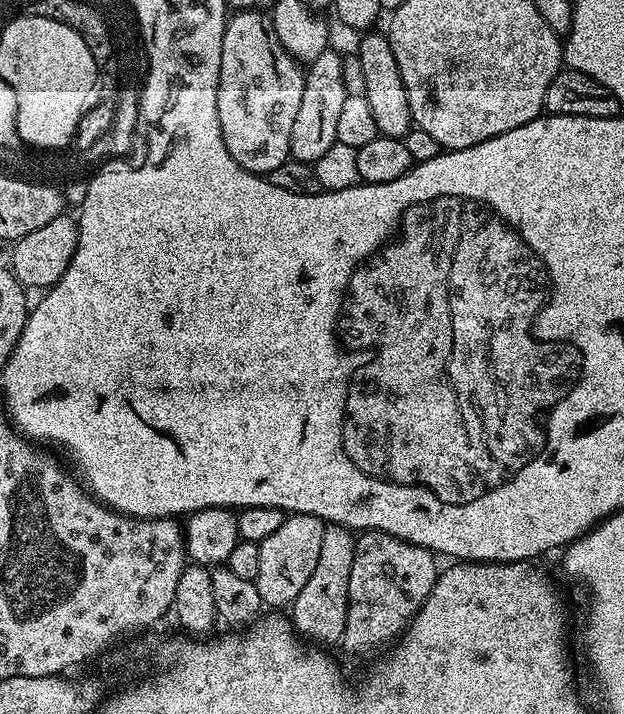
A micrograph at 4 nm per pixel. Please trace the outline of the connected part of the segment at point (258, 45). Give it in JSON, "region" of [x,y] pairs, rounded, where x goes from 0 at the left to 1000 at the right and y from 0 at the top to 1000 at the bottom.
{"region":[[[385,14],[367,21],[359,35],[359,52],[356,53],[356,92],[349,109],[349,171],[356,176],[356,199],[362,199],[362,210],[369,210],[369,221],[381,227],[396,241],[428,244],[433,238],[446,238],[452,227],[465,223],[465,182],[471,182],[471,165],[478,160],[478,147],[484,144],[484,120],[487,119],[489,97],[479,84],[462,74],[452,59],[446,56],[436,35],[434,21],[417,14]]]}

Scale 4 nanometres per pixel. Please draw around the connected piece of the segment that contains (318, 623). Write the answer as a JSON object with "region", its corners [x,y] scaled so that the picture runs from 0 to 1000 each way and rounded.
{"region":[[[526,734],[521,738],[516,772],[510,776],[503,804],[497,804],[497,815],[484,821],[484,832],[478,832],[465,849],[465,867],[474,889],[502,903],[543,903],[551,895],[561,838],[561,798],[567,794],[569,769],[571,751],[566,741],[551,739],[546,734]]]}

